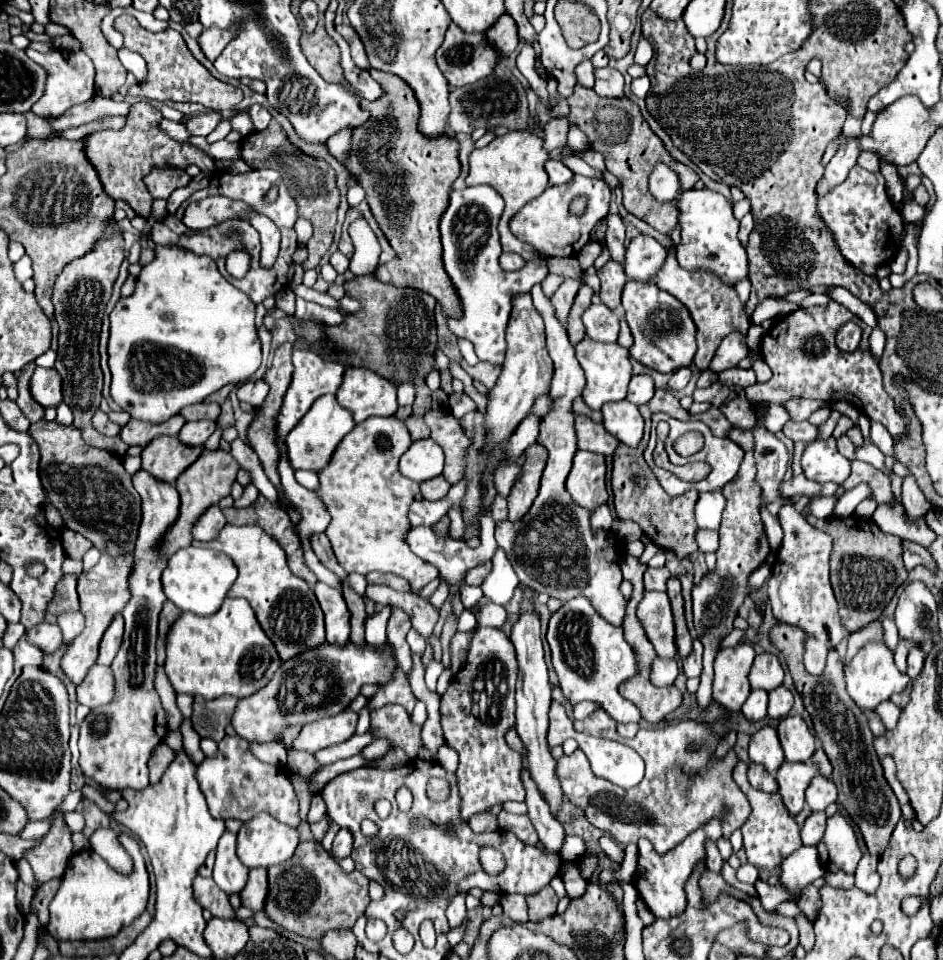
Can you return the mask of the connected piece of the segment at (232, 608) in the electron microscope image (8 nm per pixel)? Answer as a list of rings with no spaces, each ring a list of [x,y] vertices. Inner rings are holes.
[[[226,598],[216,614],[204,618],[182,612],[168,632],[166,674],[172,688],[182,694],[198,694],[206,700],[224,694],[246,698],[264,688],[280,664],[276,648],[258,626],[250,604],[242,598]]]

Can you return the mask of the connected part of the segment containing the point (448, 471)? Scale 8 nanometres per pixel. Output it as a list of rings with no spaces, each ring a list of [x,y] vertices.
[[[430,410],[424,414],[424,422],[432,430],[430,438],[436,440],[446,454],[446,466],[442,476],[450,484],[456,484],[462,480],[466,470],[464,454],[470,446],[470,438],[464,434],[458,420],[452,414],[444,414],[444,412],[446,410]]]

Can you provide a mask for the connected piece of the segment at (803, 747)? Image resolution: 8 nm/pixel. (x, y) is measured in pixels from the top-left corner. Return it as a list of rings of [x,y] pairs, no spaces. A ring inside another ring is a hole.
[[[786,716],[778,724],[778,736],[788,762],[808,762],[816,750],[814,734],[800,716]]]

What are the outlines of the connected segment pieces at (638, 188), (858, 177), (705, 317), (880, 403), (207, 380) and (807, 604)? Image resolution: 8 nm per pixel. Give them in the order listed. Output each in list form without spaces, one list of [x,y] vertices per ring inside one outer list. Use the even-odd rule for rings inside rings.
[[[576,84],[573,94],[567,98],[570,107],[568,122],[578,126],[590,140],[592,150],[600,152],[606,160],[606,168],[622,180],[622,194],[624,194],[624,208],[634,214],[636,218],[648,222],[662,234],[670,234],[672,228],[678,224],[678,208],[674,202],[658,202],[648,190],[648,178],[658,162],[666,162],[678,176],[680,176],[680,190],[690,190],[698,174],[688,166],[676,162],[666,150],[662,140],[650,130],[648,122],[642,118],[638,106],[628,98],[600,98],[594,90],[588,90]],[[606,108],[606,122],[602,122],[598,112]]]
[[[854,168],[836,190],[818,196],[818,216],[832,232],[842,258],[864,274],[876,276],[876,270],[882,264],[888,264],[902,244],[904,222],[886,194],[886,184],[880,172],[872,174],[864,168]]]
[[[668,250],[668,258],[662,264],[662,270],[658,270],[658,274],[654,276],[654,282],[662,290],[676,296],[690,310],[694,324],[698,328],[698,334],[696,334],[698,352],[694,356],[694,364],[698,370],[708,370],[712,356],[718,350],[722,338],[726,338],[726,334],[740,332],[742,336],[746,336],[750,328],[750,320],[744,310],[744,304],[738,298],[734,286],[726,286],[726,282],[722,282],[718,274],[706,274],[706,270],[684,270],[676,260],[674,250]]]
[[[836,302],[796,310],[780,318],[762,340],[762,358],[772,368],[774,376],[766,384],[754,384],[746,388],[746,398],[757,402],[786,402],[792,398],[816,398],[824,402],[848,400],[870,420],[882,422],[892,434],[894,442],[900,442],[906,436],[906,422],[894,408],[890,394],[884,390],[878,360],[868,346],[870,332],[870,326]],[[846,322],[856,322],[864,330],[860,348],[856,352],[842,352],[834,342],[838,328]]]
[[[154,246],[156,258],[146,264],[130,298],[120,298],[110,312],[108,364],[112,370],[112,398],[132,418],[162,422],[184,406],[204,402],[226,384],[246,382],[262,360],[254,316],[256,306],[238,292],[216,268],[210,256],[198,256],[182,246]]]
[[[784,506],[778,516],[784,530],[784,542],[778,550],[772,576],[766,582],[770,606],[780,624],[800,628],[806,634],[804,666],[812,676],[820,676],[826,666],[828,650],[836,648],[850,634],[846,626],[842,626],[842,618],[838,614],[838,602],[834,598],[828,576],[832,538],[810,526],[802,518],[802,514],[796,512],[794,506]]]

